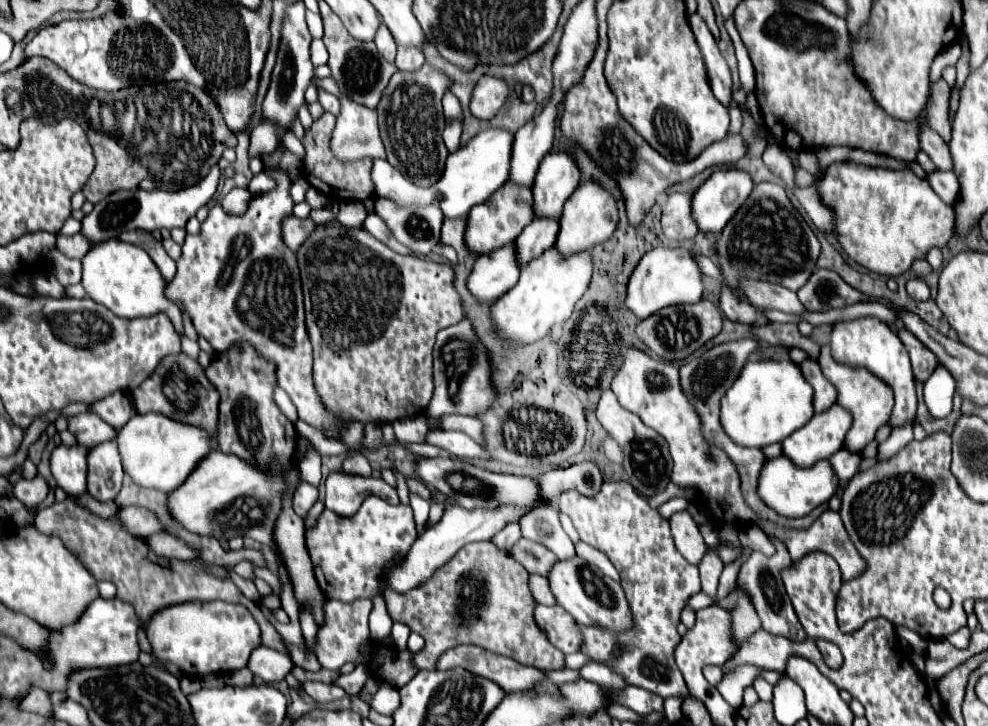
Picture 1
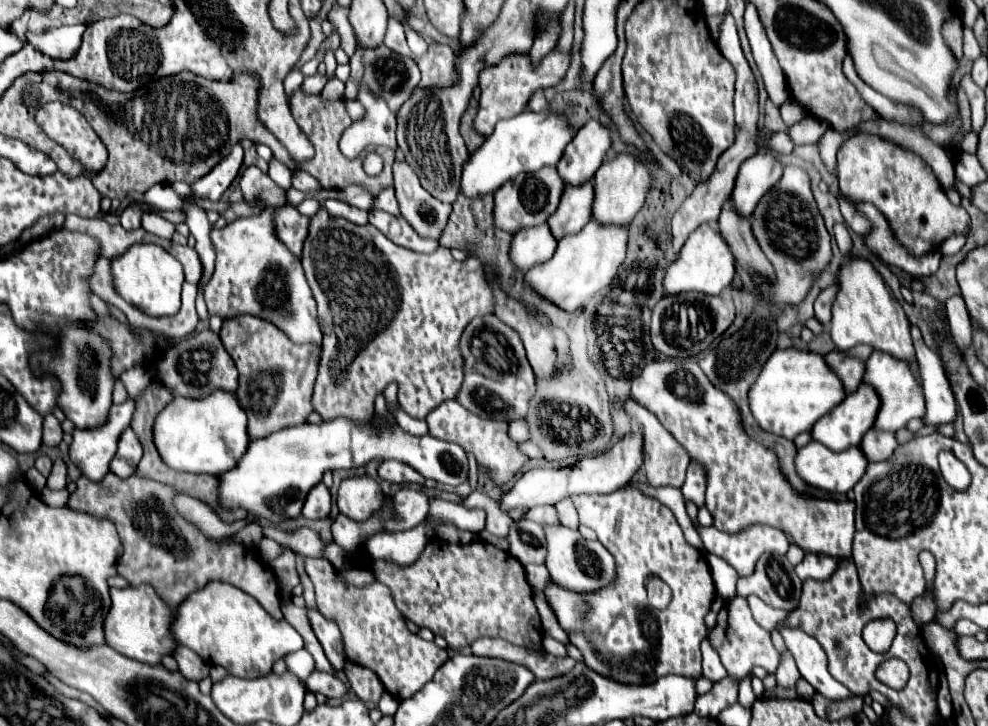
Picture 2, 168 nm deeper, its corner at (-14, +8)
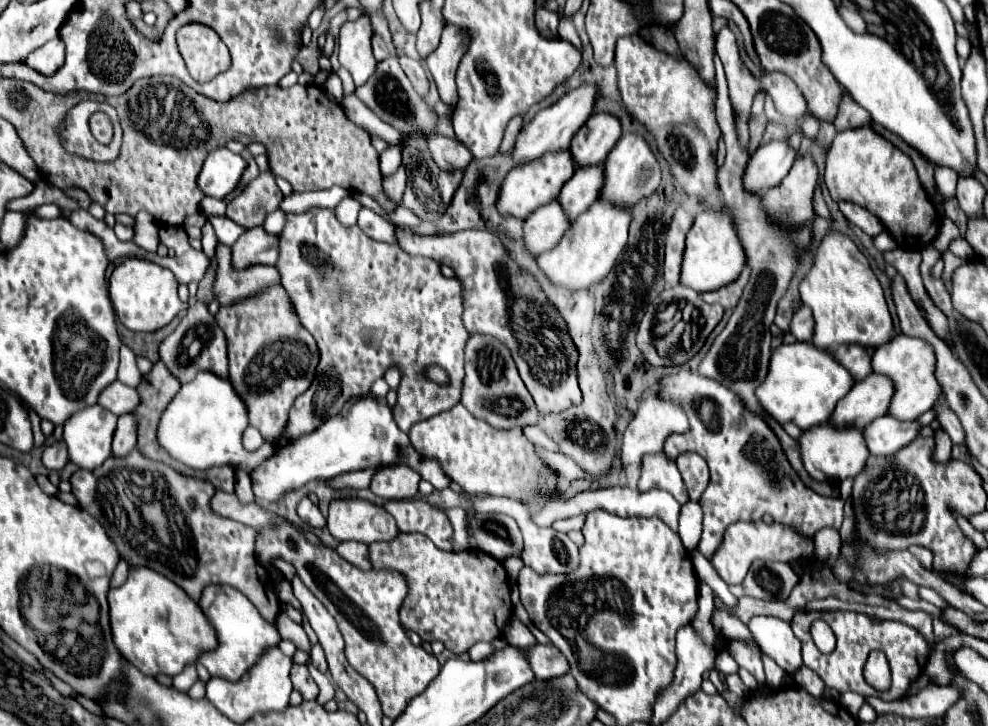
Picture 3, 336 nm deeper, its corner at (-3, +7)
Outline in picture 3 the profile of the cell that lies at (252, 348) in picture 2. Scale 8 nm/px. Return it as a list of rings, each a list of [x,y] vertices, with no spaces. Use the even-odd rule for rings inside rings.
[[[279,284],[269,286],[269,290],[263,290],[253,298],[245,298],[241,302],[221,306],[215,318],[227,336],[229,380],[233,382],[235,390],[239,392],[239,396],[245,400],[249,408],[249,424],[255,426],[267,442],[277,442],[287,424],[289,408],[293,406],[295,398],[301,396],[307,390],[307,386],[311,386],[313,382],[319,364],[317,342],[313,336],[307,336],[307,330],[301,326],[295,308],[289,300],[289,294]]]

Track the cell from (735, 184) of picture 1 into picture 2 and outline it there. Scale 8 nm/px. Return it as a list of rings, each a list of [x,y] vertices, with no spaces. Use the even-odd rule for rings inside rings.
[[[756,153],[740,165],[728,201],[734,201],[734,209],[738,209],[742,217],[750,217],[758,201],[778,183],[780,177],[782,165],[776,161],[776,157],[768,153]]]

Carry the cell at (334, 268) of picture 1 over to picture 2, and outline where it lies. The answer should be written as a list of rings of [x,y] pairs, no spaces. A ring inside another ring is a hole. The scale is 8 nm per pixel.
[[[320,209],[310,221],[310,235],[304,243],[302,265],[304,265],[304,273],[306,273],[306,279],[310,283],[310,289],[314,293],[314,299],[318,303],[318,323],[320,323],[320,329],[324,333],[320,369],[318,369],[318,377],[316,377],[316,385],[314,385],[314,399],[312,399],[314,411],[318,411],[324,421],[330,421],[334,417],[350,417],[358,425],[368,423],[372,419],[372,413],[374,413],[374,399],[376,399],[378,393],[382,393],[386,389],[388,383],[398,383],[398,387],[402,389],[400,407],[414,419],[426,419],[426,415],[432,409],[436,409],[442,401],[448,401],[448,399],[456,397],[456,393],[460,389],[460,383],[462,383],[462,355],[460,355],[460,349],[458,349],[460,335],[462,335],[464,327],[474,317],[494,311],[494,295],[492,295],[492,289],[486,281],[484,265],[476,257],[468,257],[466,261],[456,261],[446,247],[438,247],[430,255],[414,253],[406,247],[394,245],[390,239],[386,239],[386,235],[382,235],[370,223],[368,225],[356,225],[356,223],[346,221],[346,219],[334,219],[326,213],[326,209]]]

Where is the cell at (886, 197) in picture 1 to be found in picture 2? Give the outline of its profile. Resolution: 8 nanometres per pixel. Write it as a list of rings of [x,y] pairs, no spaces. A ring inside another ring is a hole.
[[[868,133],[850,137],[838,151],[838,183],[844,197],[876,205],[888,221],[894,239],[904,249],[910,249],[914,257],[934,251],[950,235],[968,235],[968,211],[950,203],[944,187],[922,157],[892,141]]]

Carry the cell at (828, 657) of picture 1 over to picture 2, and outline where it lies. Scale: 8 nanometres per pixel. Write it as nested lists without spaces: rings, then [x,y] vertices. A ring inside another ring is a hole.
[[[764,553],[750,577],[738,579],[738,595],[758,595],[766,605],[774,609],[792,611],[798,607],[802,581],[798,579],[794,565],[780,553]]]

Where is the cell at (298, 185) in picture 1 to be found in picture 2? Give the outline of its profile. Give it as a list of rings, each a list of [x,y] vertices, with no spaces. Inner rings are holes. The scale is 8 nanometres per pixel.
[[[276,159],[270,161],[268,175],[270,175],[270,179],[272,179],[278,187],[282,187],[282,189],[290,189],[290,187],[292,187],[292,175],[294,175],[294,173],[292,173],[286,165],[278,163]]]

